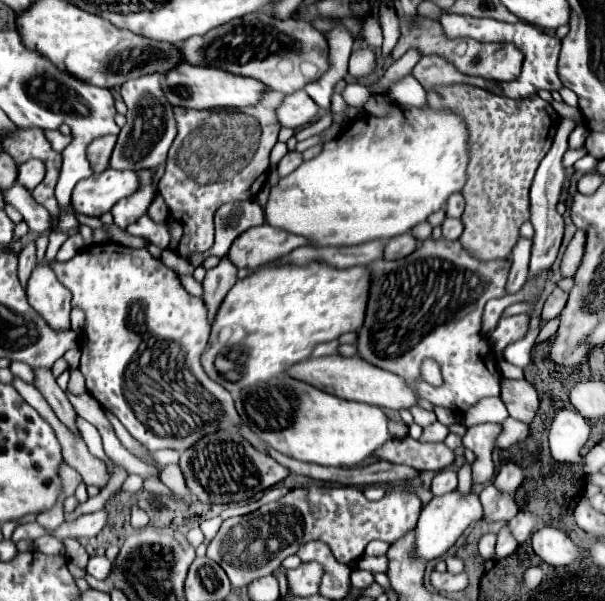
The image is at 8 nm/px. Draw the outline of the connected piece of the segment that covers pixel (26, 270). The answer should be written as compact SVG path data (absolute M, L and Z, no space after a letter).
M28 243L18 257L18 275L20 275L20 285L26 289L28 275L32 273L32 267L36 267L36 257L34 257L34 243Z

